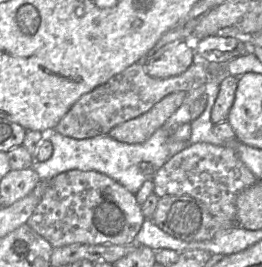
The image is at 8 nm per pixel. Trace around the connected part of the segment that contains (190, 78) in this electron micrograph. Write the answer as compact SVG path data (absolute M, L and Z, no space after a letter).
M196 59L183 73L169 78L151 77L146 72L143 62L136 62L82 95L54 129L63 136L75 139L106 135L115 126L147 112L168 94L177 91L188 92L206 83L210 78L208 64L200 59Z

